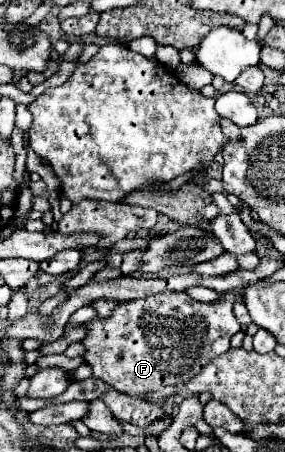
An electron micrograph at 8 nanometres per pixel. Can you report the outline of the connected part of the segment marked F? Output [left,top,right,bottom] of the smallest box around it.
[83,292,241,398]

